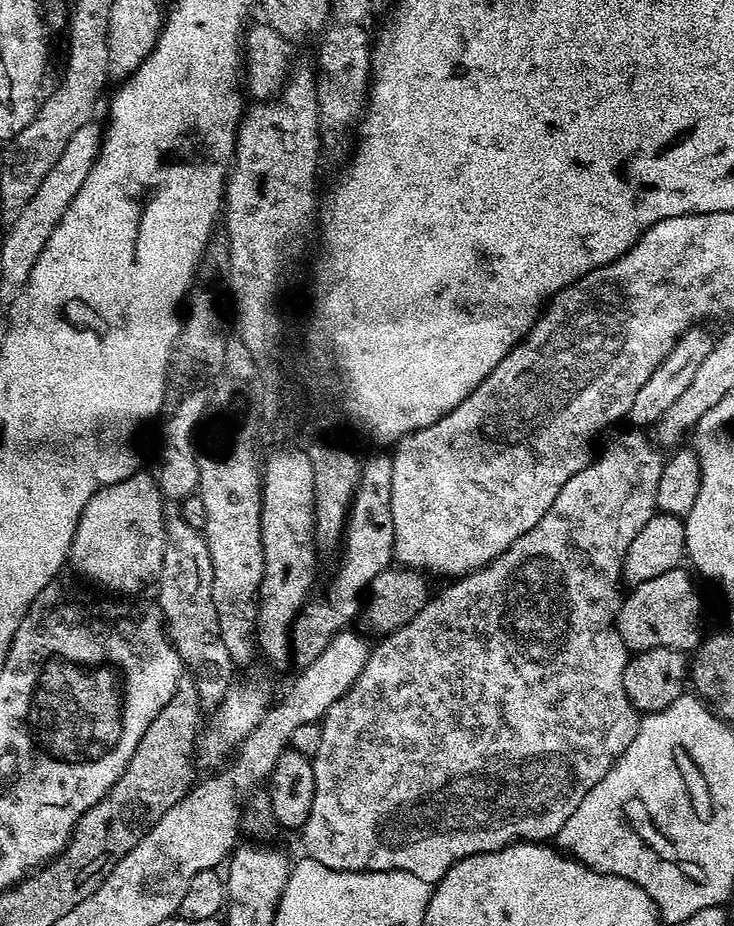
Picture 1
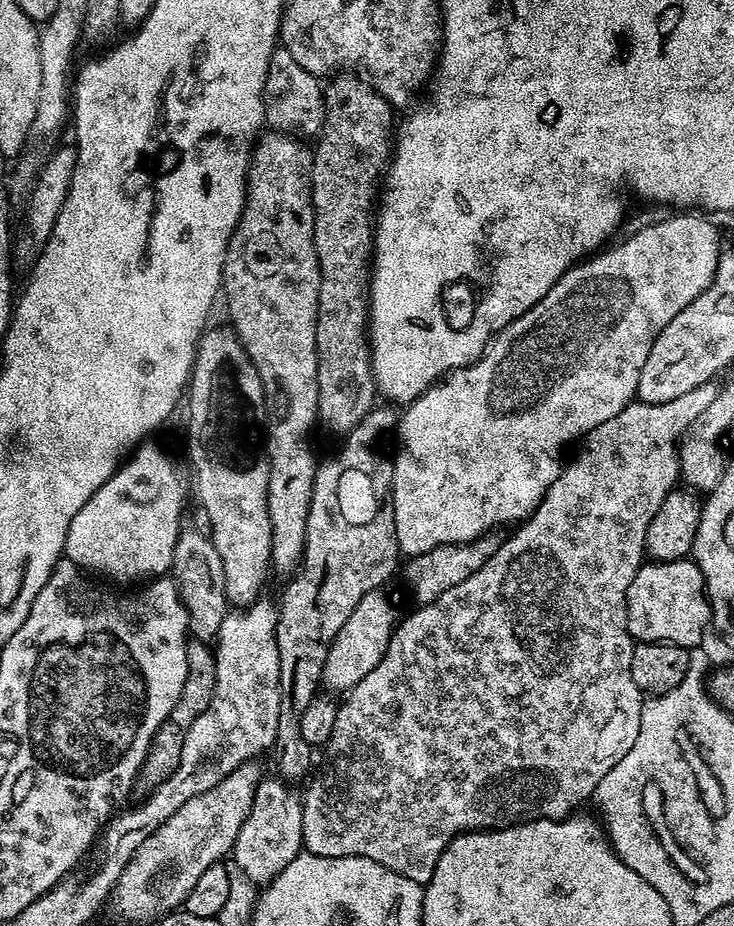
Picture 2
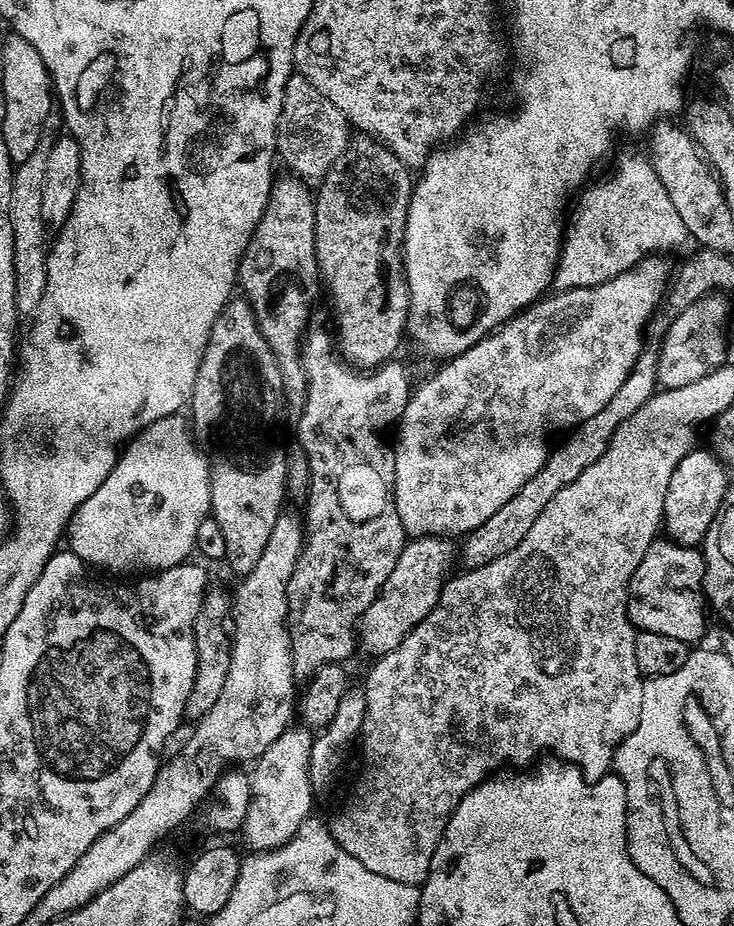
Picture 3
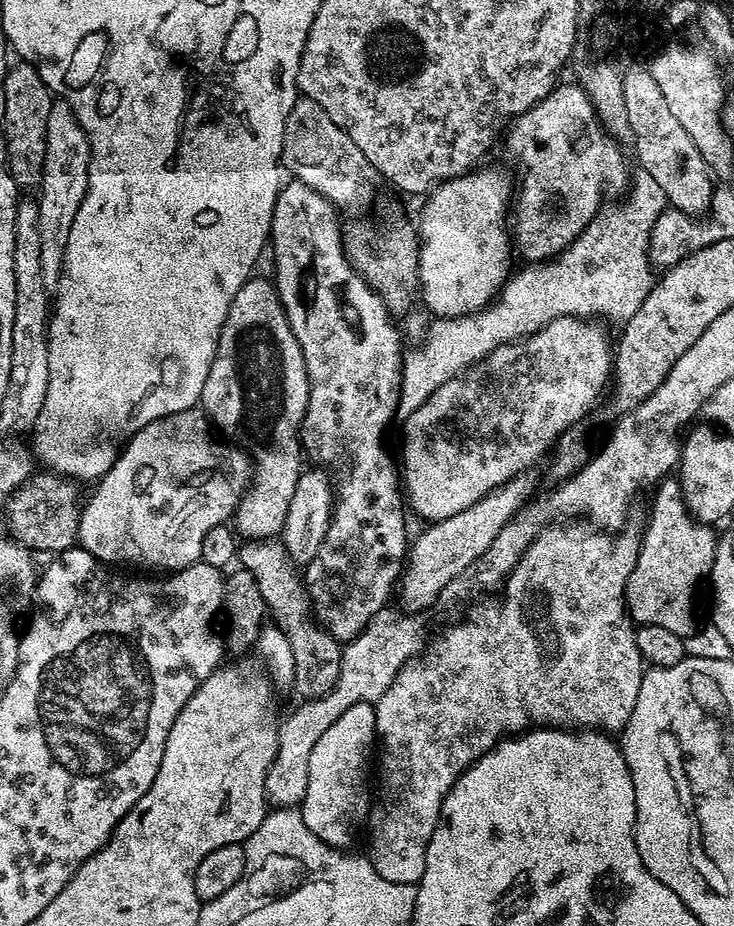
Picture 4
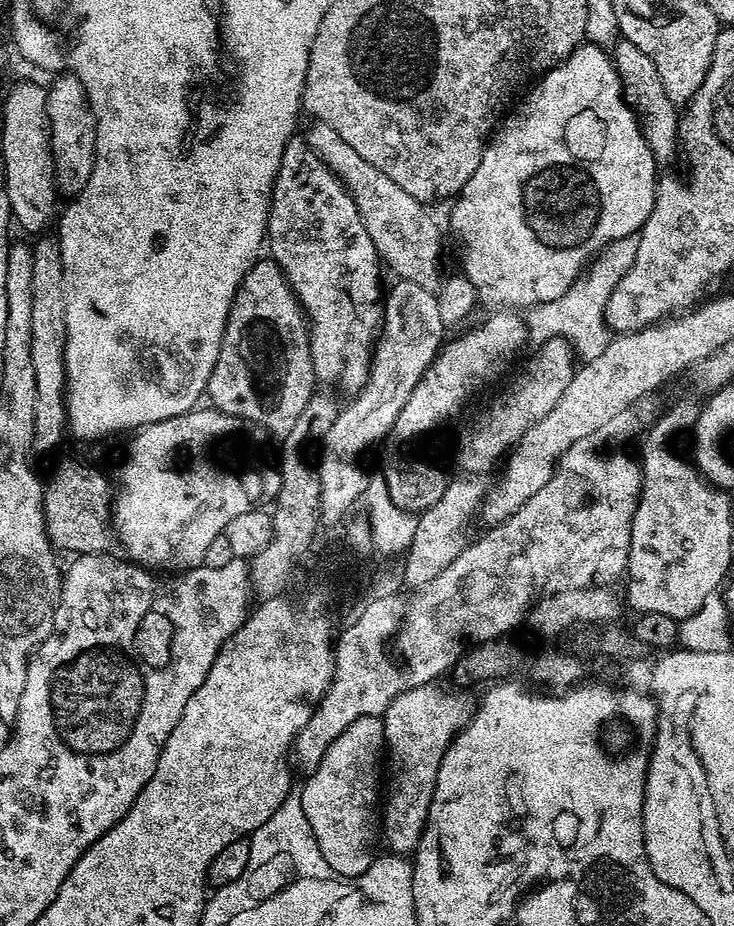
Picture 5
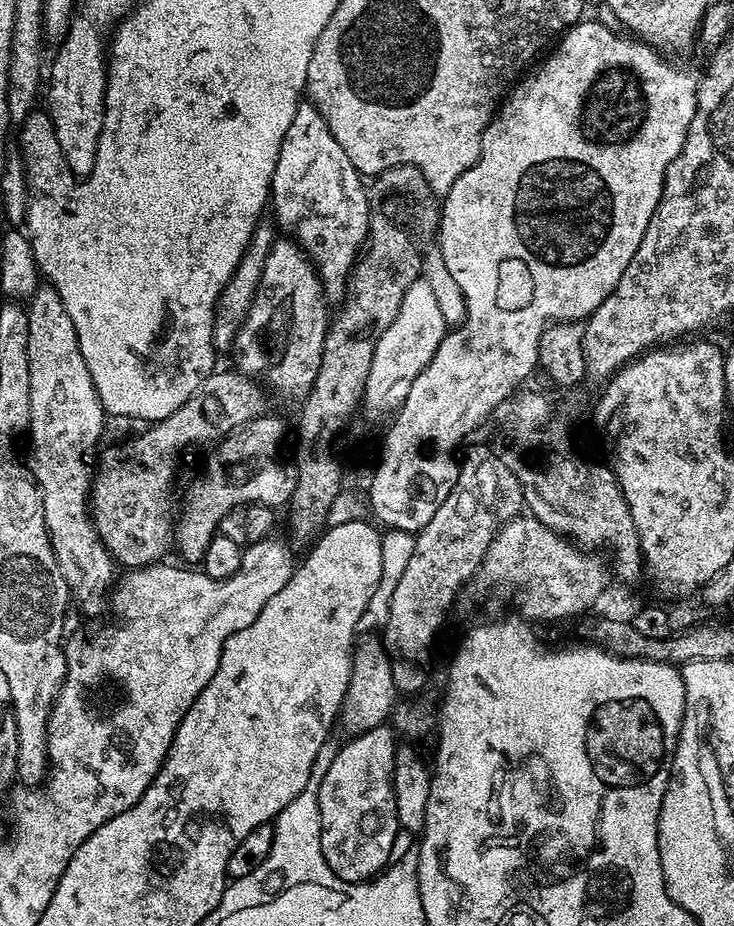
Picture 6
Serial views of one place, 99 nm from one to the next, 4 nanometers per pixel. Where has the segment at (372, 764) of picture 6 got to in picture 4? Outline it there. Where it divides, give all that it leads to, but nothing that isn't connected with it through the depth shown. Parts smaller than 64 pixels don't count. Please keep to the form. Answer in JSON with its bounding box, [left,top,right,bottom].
[298,700,377,849]

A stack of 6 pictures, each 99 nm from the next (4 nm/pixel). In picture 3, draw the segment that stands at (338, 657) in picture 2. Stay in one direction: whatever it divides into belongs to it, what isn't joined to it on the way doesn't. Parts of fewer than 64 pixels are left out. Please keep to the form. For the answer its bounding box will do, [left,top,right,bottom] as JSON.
[358,536,458,658]

